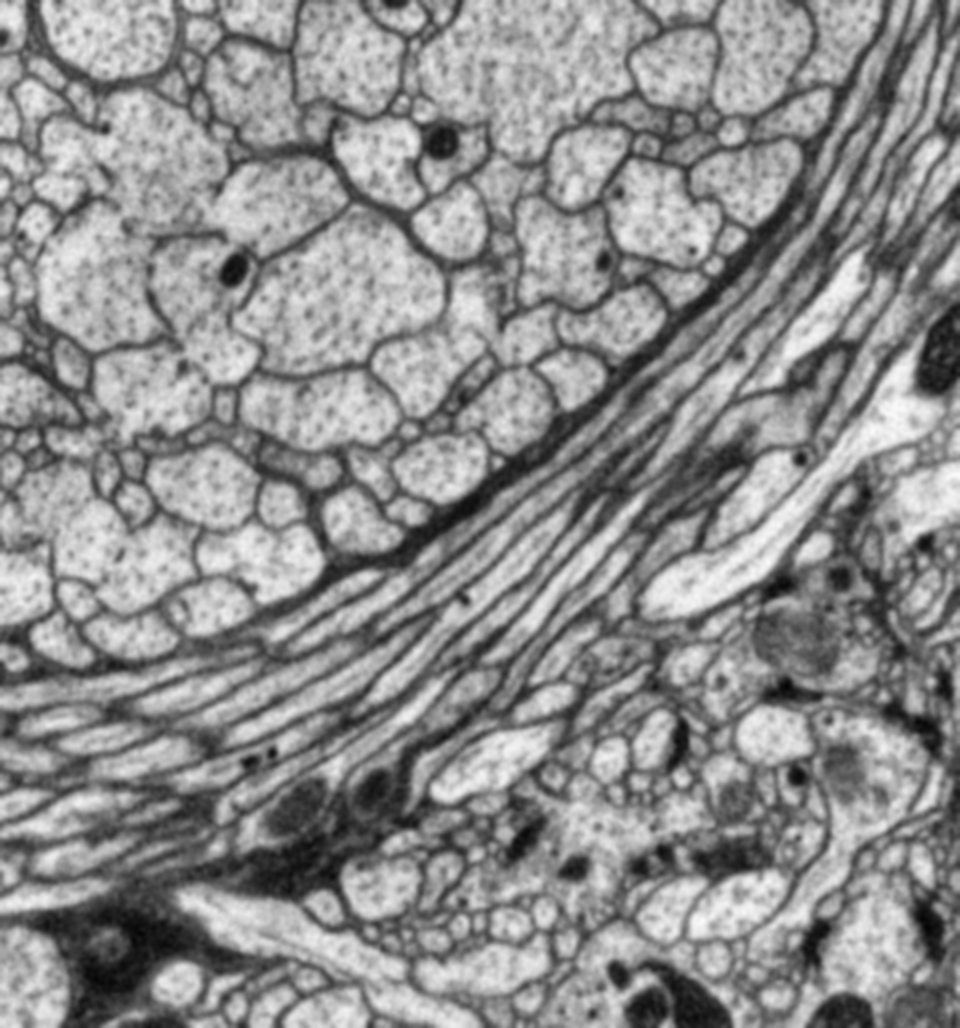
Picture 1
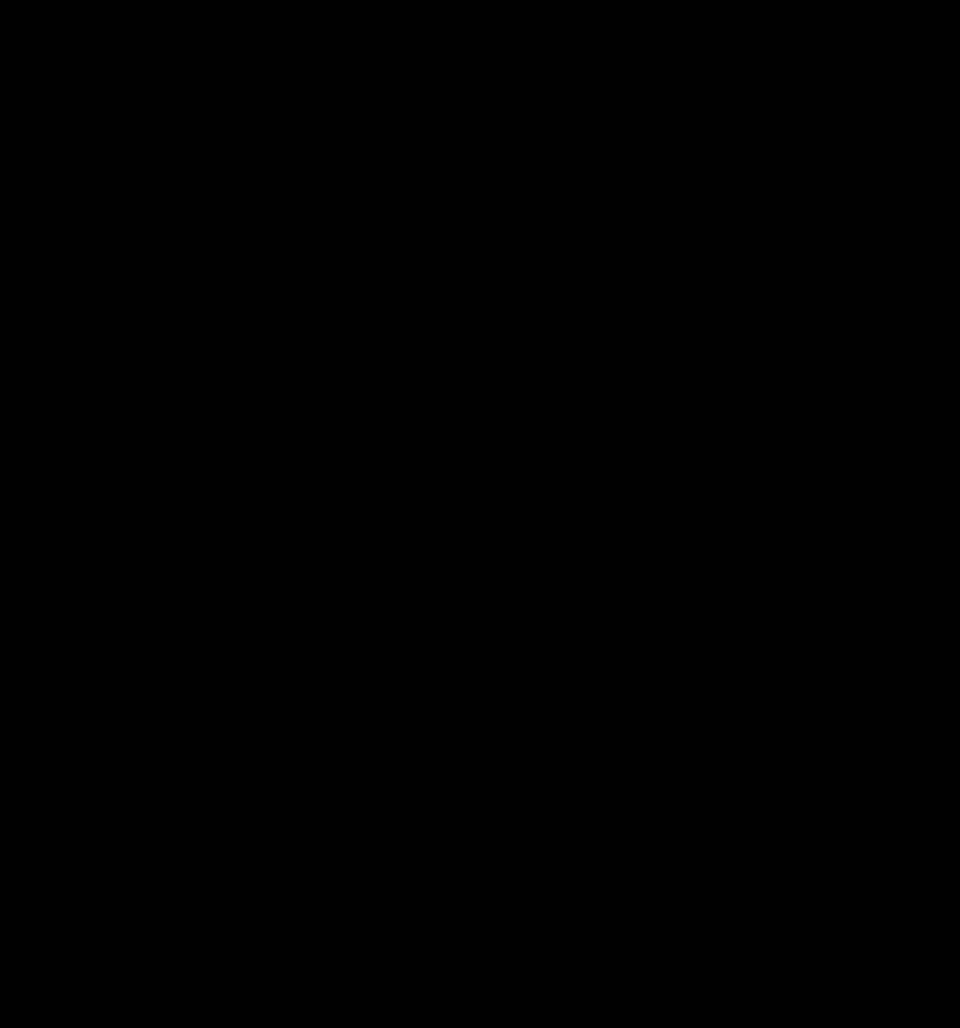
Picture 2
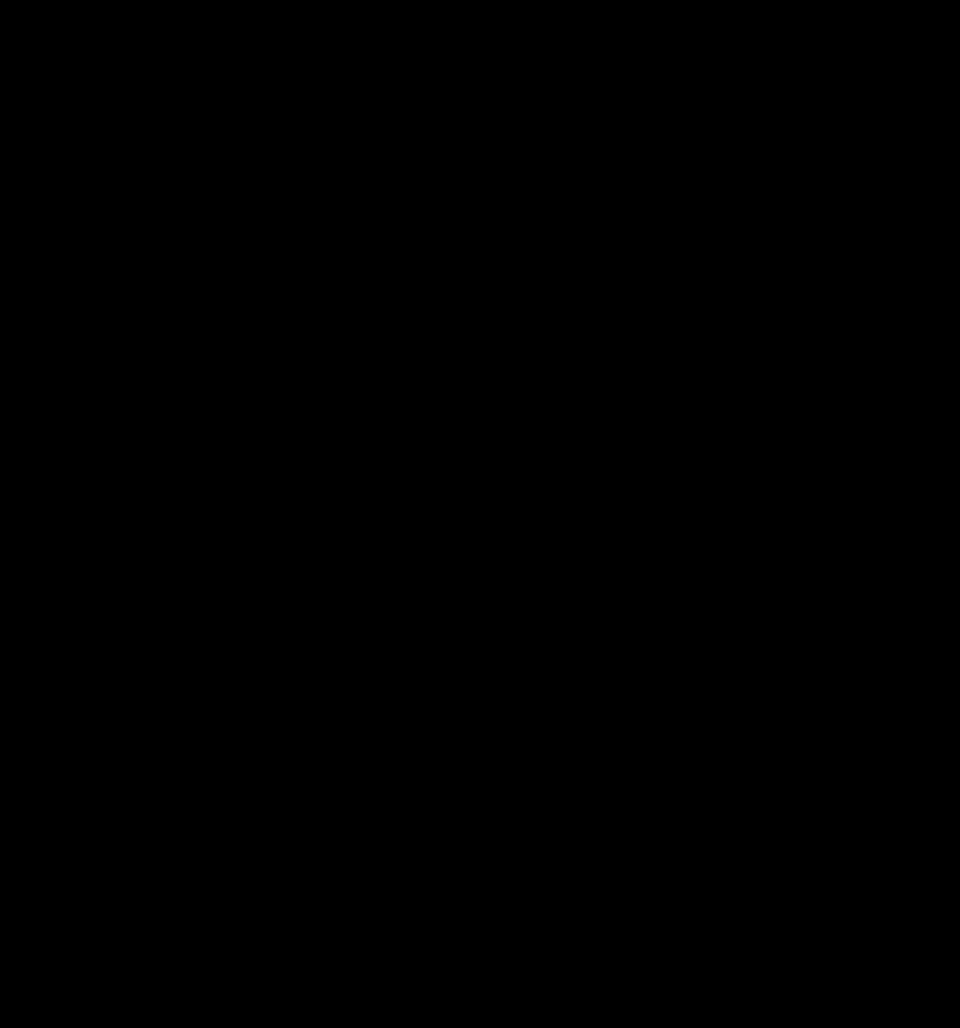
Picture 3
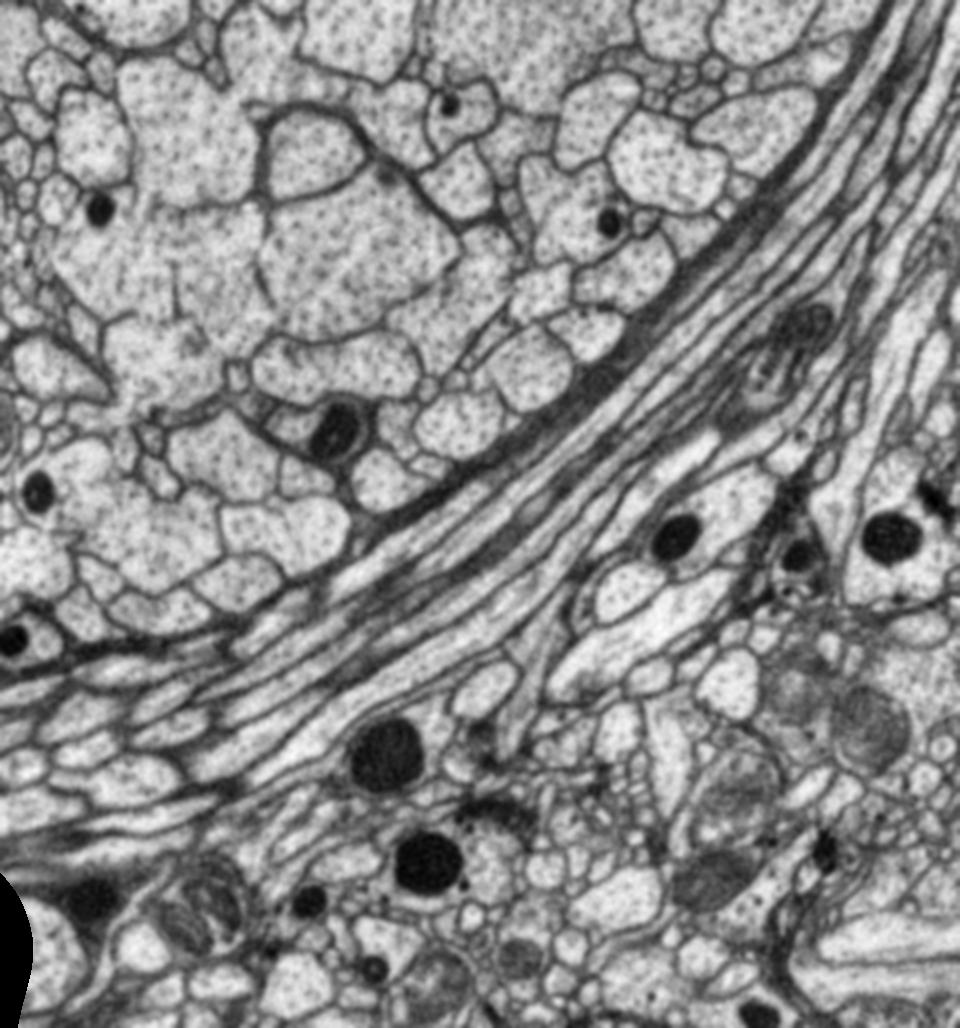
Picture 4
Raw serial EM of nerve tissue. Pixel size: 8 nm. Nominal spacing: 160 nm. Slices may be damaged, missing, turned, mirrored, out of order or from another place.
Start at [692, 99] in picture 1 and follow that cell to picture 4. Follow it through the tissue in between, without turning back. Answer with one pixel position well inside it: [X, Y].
[674, 25]

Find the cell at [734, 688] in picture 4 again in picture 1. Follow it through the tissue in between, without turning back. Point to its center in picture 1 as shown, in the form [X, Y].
[769, 735]

